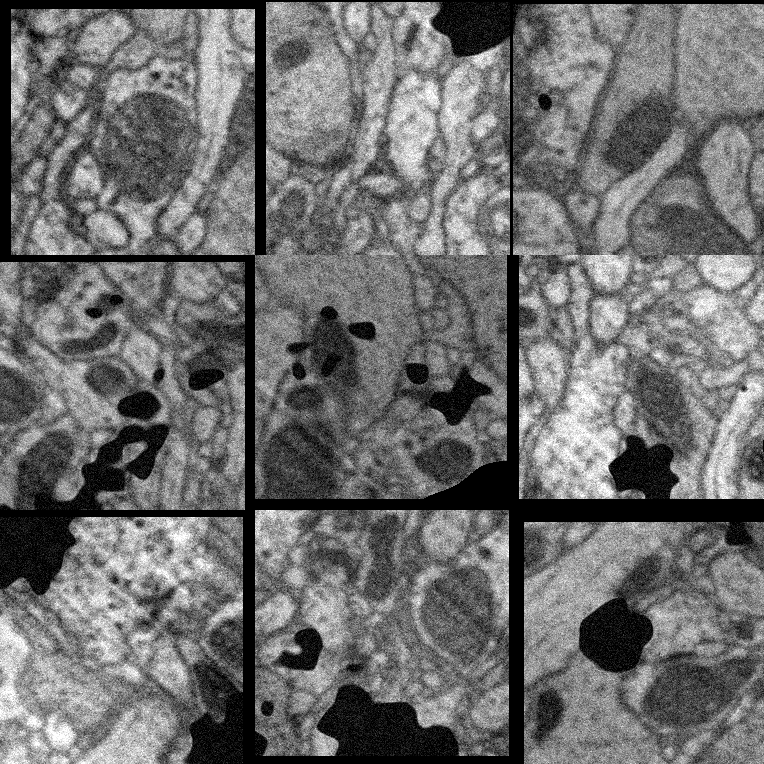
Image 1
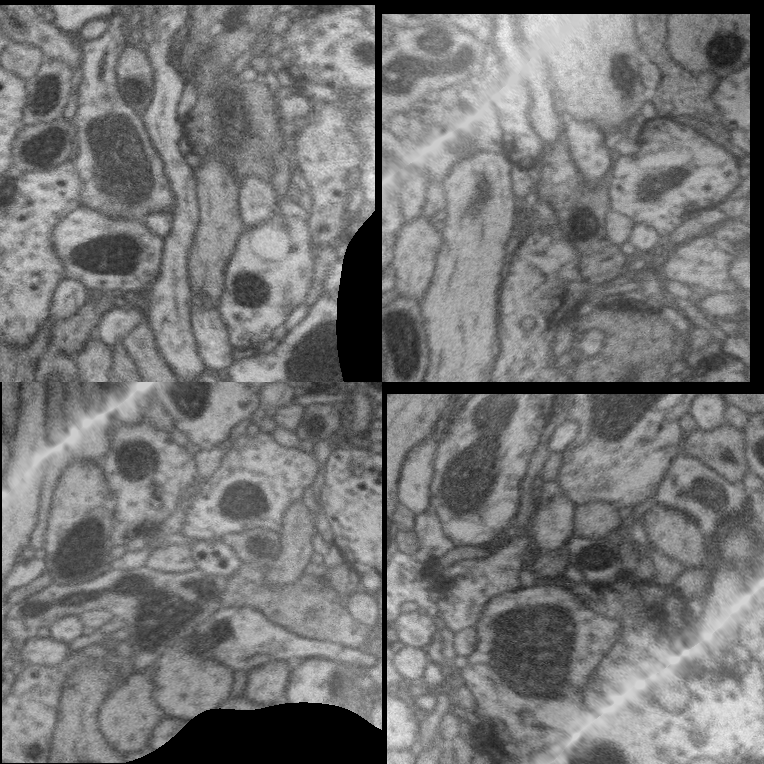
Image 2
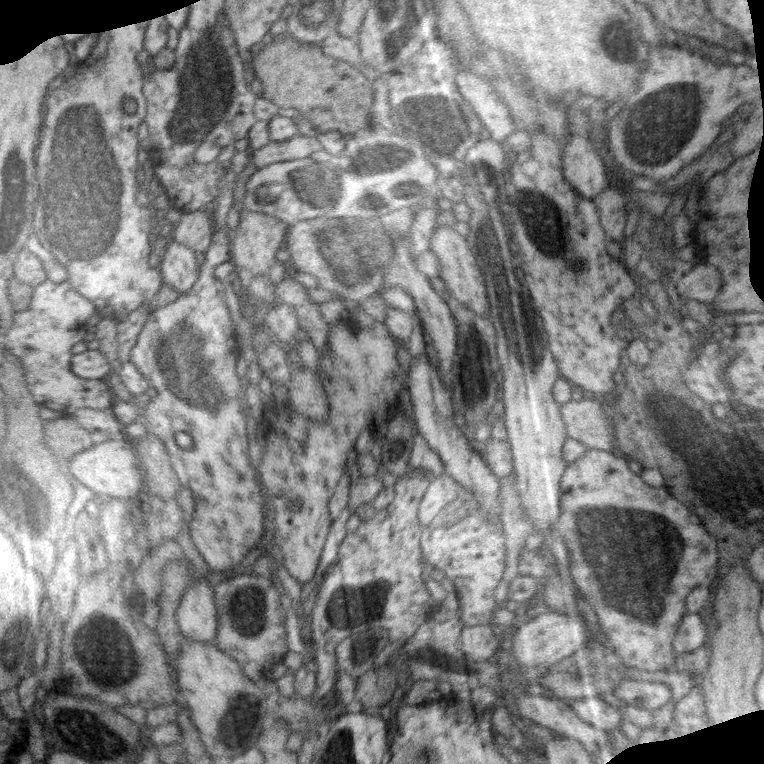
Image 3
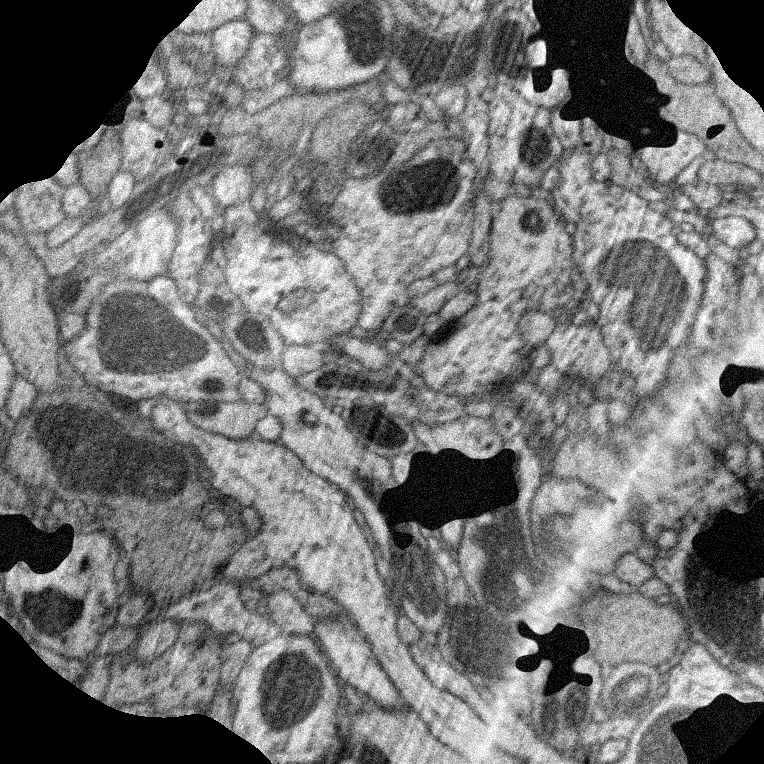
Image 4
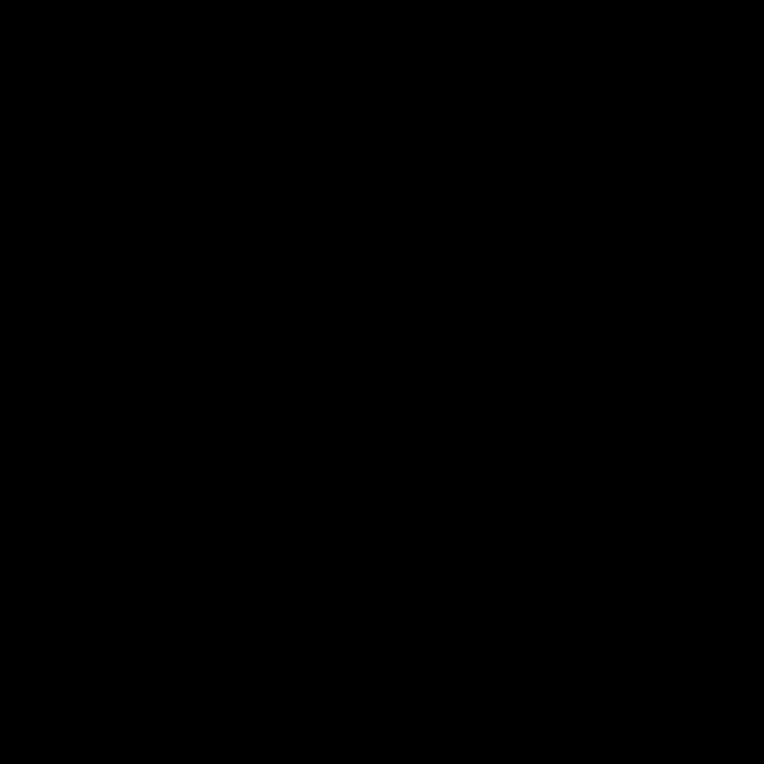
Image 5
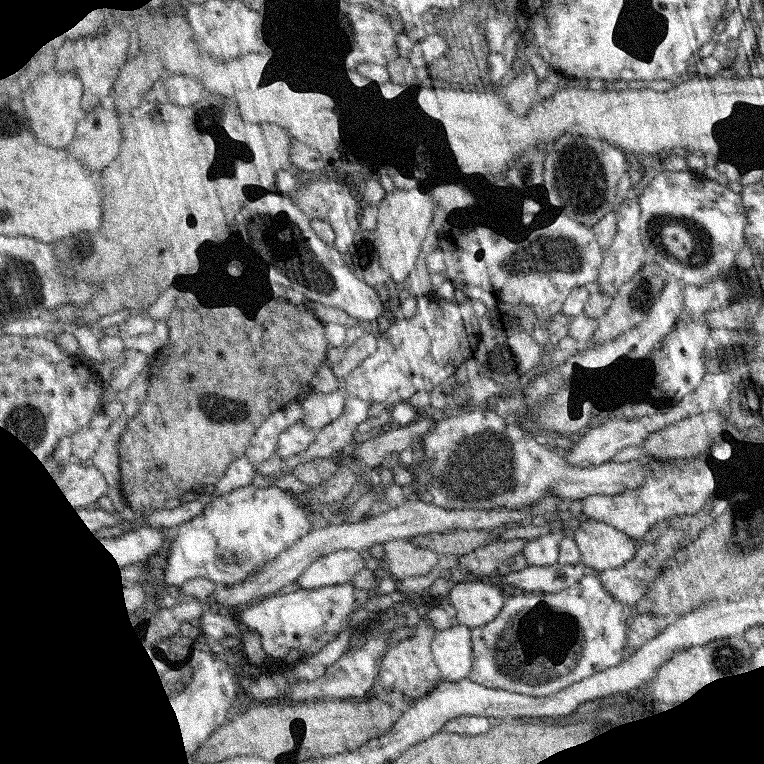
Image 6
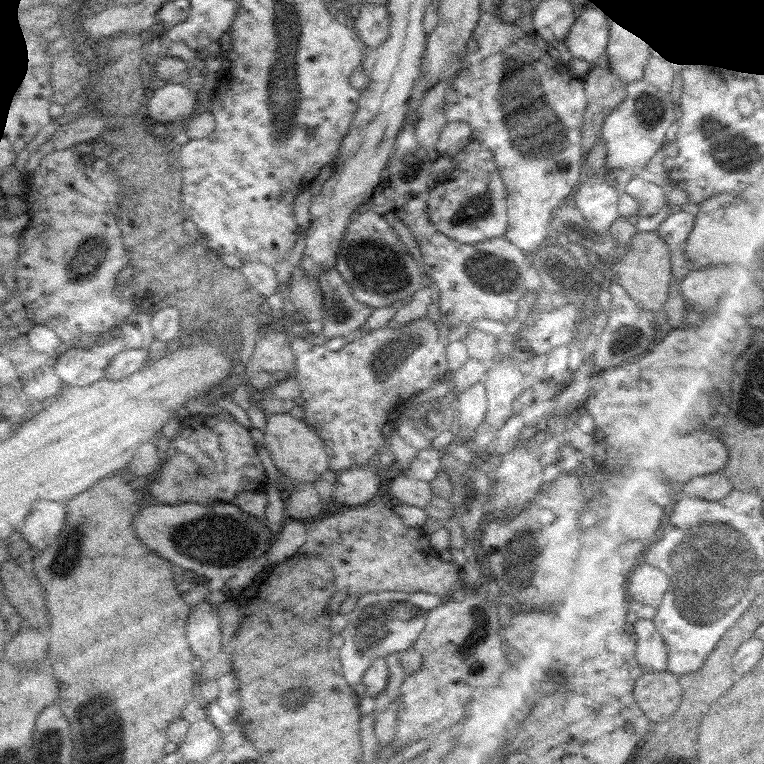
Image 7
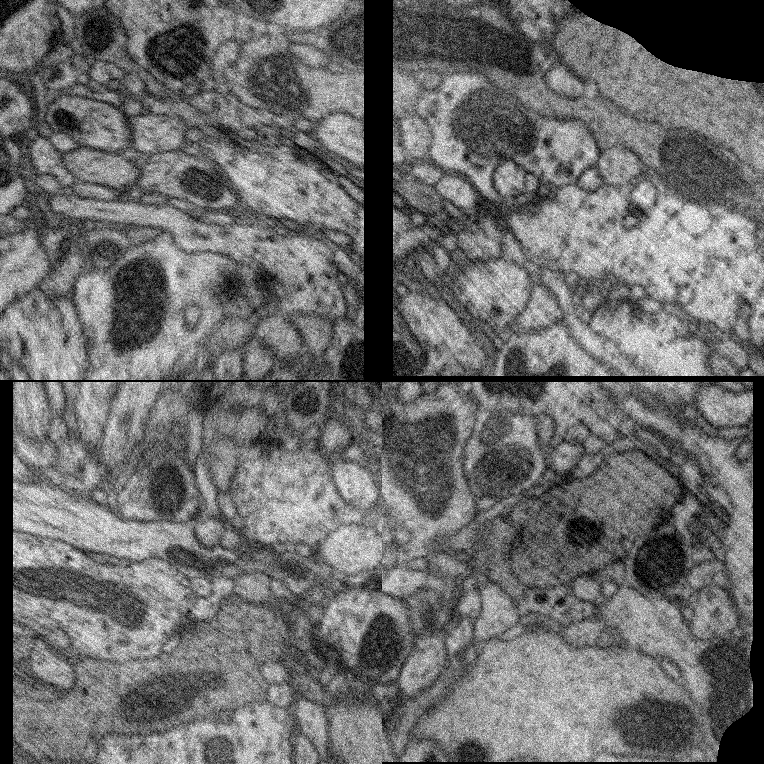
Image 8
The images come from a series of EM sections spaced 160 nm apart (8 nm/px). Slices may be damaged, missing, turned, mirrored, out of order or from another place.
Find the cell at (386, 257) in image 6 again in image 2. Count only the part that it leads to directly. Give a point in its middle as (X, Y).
(416, 251)

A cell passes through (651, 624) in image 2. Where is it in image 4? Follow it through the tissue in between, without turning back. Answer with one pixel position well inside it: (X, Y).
(578, 350)

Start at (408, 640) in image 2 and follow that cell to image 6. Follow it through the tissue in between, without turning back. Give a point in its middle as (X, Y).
(475, 602)

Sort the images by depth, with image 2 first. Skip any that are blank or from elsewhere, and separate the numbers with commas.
2, 4, 3, 8, 7, 1, 6

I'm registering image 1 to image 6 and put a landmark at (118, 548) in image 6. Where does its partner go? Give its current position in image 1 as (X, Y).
(366, 199)

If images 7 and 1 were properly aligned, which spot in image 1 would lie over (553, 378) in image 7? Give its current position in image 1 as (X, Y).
(195, 474)

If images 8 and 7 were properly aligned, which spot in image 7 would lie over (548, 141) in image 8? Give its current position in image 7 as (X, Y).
(693, 630)

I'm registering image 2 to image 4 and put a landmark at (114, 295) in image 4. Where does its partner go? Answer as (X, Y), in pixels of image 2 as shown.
(116, 232)

